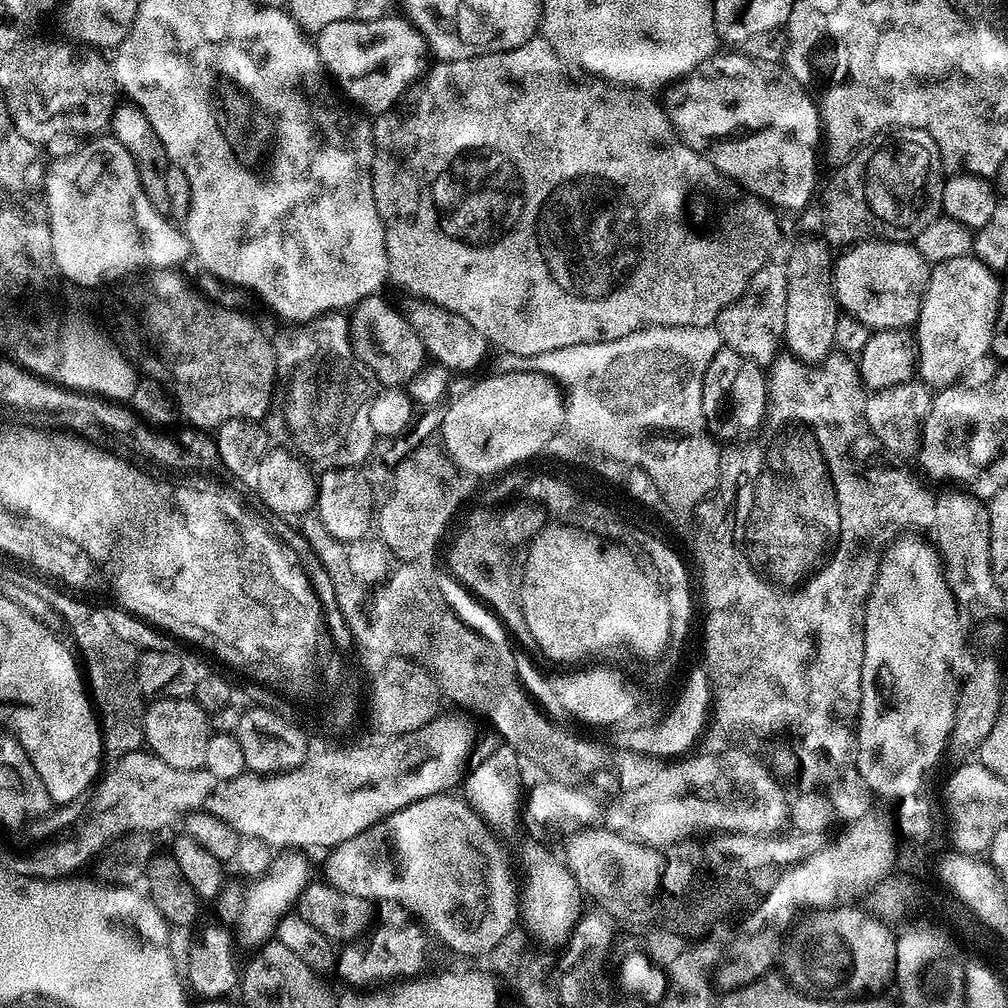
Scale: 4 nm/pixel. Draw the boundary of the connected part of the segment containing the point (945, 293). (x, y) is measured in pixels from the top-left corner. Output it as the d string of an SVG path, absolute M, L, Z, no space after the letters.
M972 254L931 265L920 317L914 325L918 376L929 388L953 387L972 363L991 353L994 326L1000 313L1000 279Z

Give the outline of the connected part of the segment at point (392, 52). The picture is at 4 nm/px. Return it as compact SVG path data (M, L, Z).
M387 16L382 19L376 19L374 22L358 23L356 21L348 21L346 23L335 23L331 26L326 26L324 31L317 33L316 45L319 50L319 56L322 58L325 73L342 88L341 93L363 113L370 116L382 116L388 111L402 96L402 94L409 88L410 84L421 74L423 75L424 60L428 58L427 44L421 38L421 34L409 21L402 16L394 18L394 16Z

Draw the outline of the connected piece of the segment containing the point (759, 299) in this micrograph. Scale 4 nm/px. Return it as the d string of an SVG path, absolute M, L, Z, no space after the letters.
M769 262L762 270L758 270L743 296L726 310L722 310L718 327L723 347L734 349L742 354L742 358L750 358L755 364L771 365L781 351L784 339L787 289L788 279L781 265Z

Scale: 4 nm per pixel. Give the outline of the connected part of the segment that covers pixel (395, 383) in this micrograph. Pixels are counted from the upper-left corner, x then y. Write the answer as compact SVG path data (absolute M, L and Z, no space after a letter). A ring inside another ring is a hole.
M377 294L368 296L365 300L356 305L350 316L350 331L352 333L352 348L356 352L356 357L364 363L376 376L377 385L384 388L398 388L407 385L408 381L418 374L418 370L426 363L426 353L418 334L408 325L407 320L399 311L395 312L390 308L383 295Z

